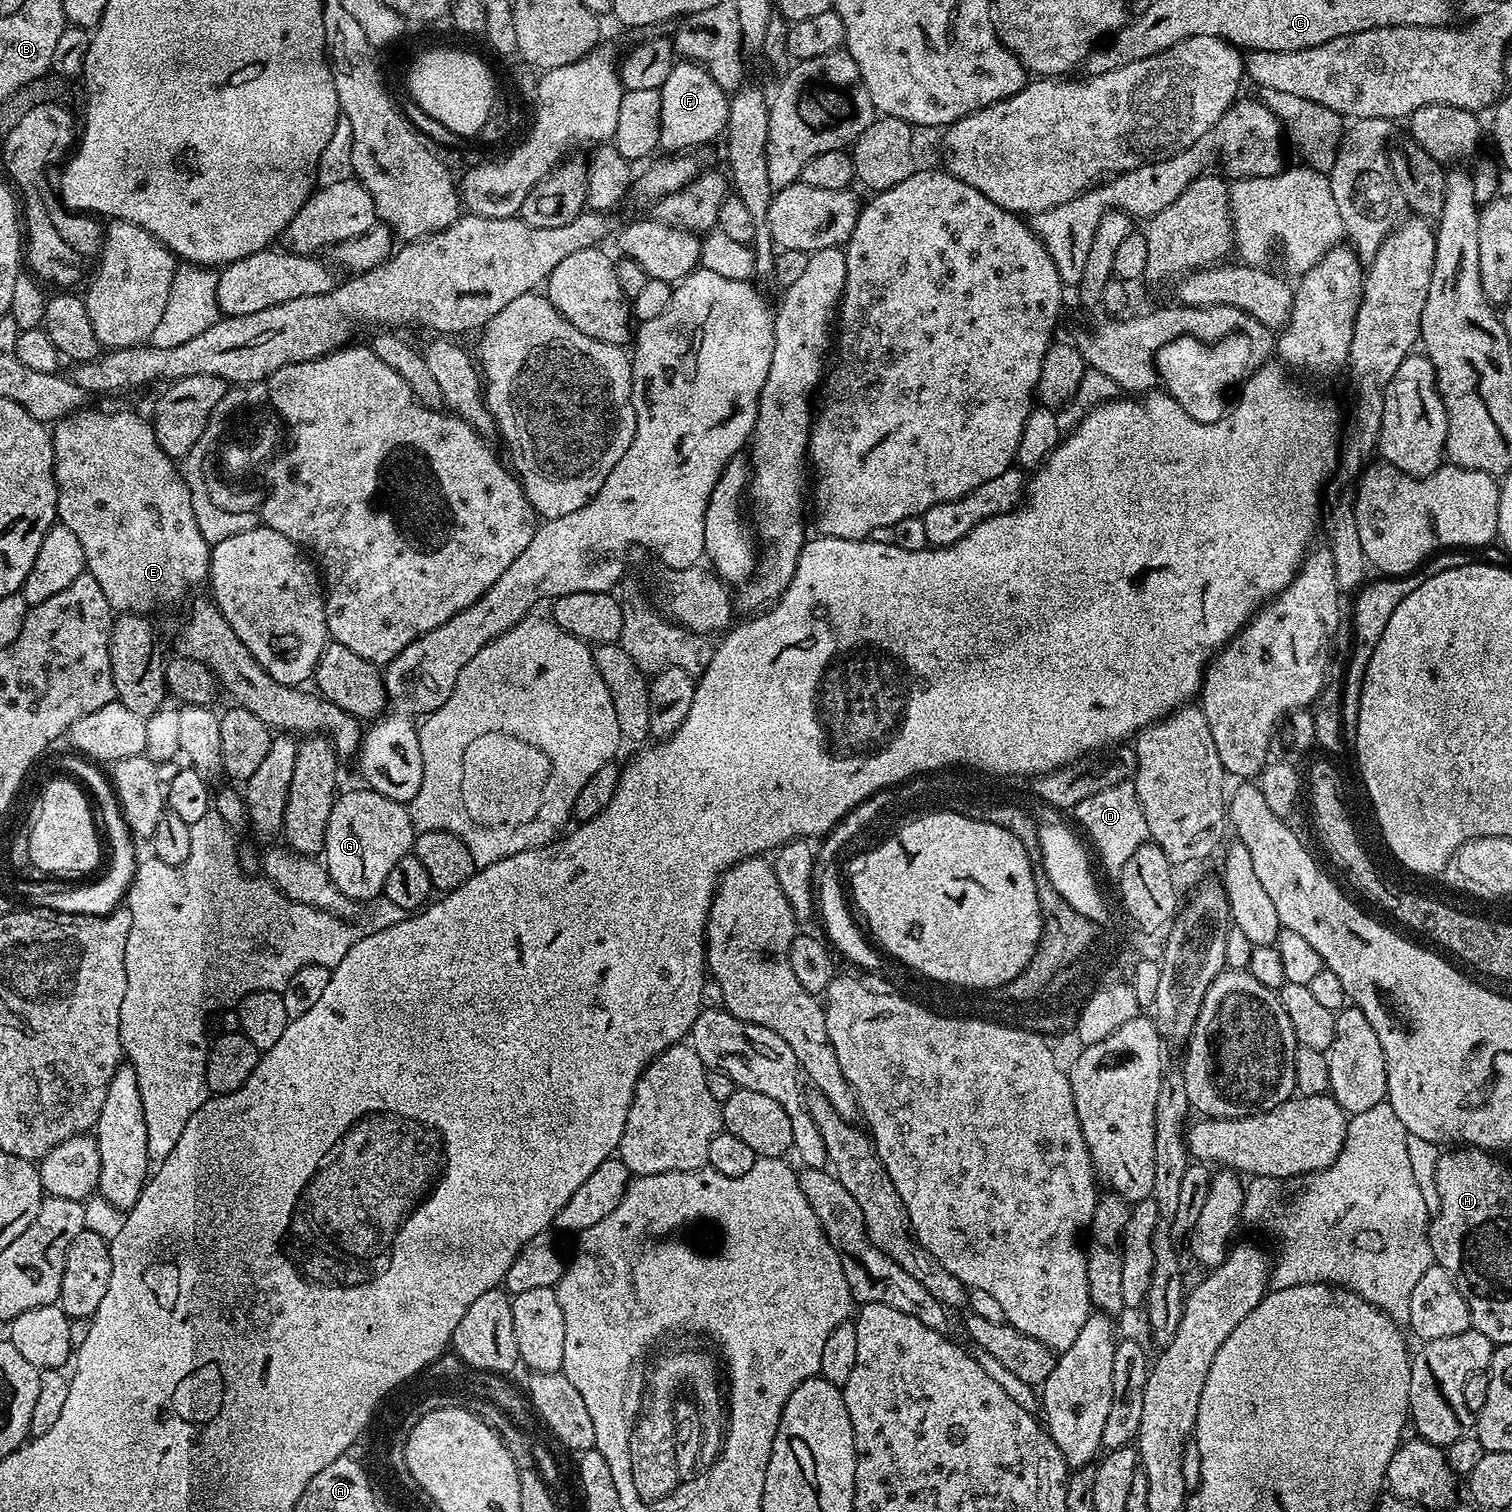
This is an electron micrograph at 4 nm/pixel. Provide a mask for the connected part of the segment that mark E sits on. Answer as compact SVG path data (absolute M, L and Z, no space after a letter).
M85 406L55 421L50 435L56 471L56 515L59 523L65 524L78 537L78 542L82 542L85 569L94 578L94 582L102 586L102 594L106 594L106 602L112 609L120 614L126 612L148 614L155 604L178 603L187 594L191 584L200 584L203 580L205 583L209 579L212 549L206 542L206 538L202 538L202 530L198 530L198 522L194 522L192 495L186 486L184 475L180 473L177 461L164 453L162 446L156 440L156 431L145 417L143 420L136 412L107 412L104 408Z

